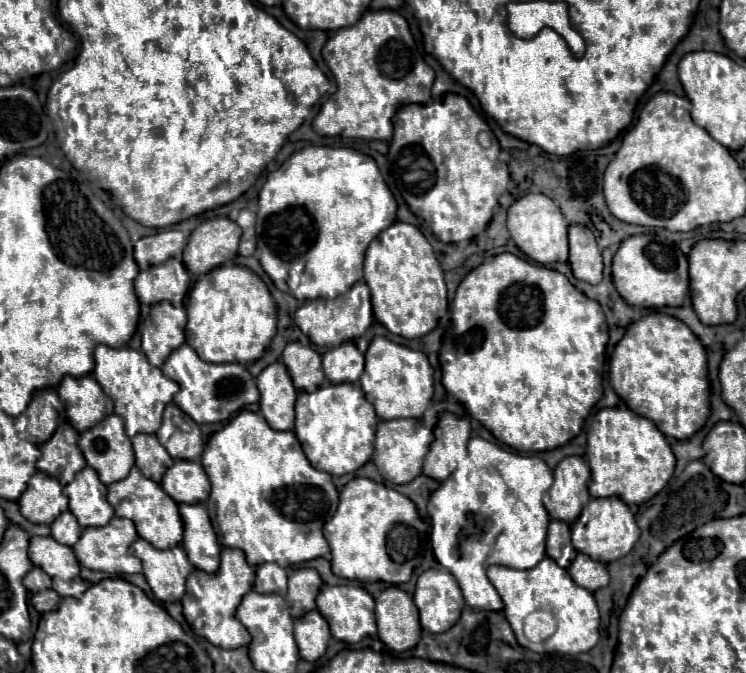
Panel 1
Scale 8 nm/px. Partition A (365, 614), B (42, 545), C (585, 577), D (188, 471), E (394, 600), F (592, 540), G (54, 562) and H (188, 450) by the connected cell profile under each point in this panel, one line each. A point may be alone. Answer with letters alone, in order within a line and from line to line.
A
B G
C
D
E
F
H

